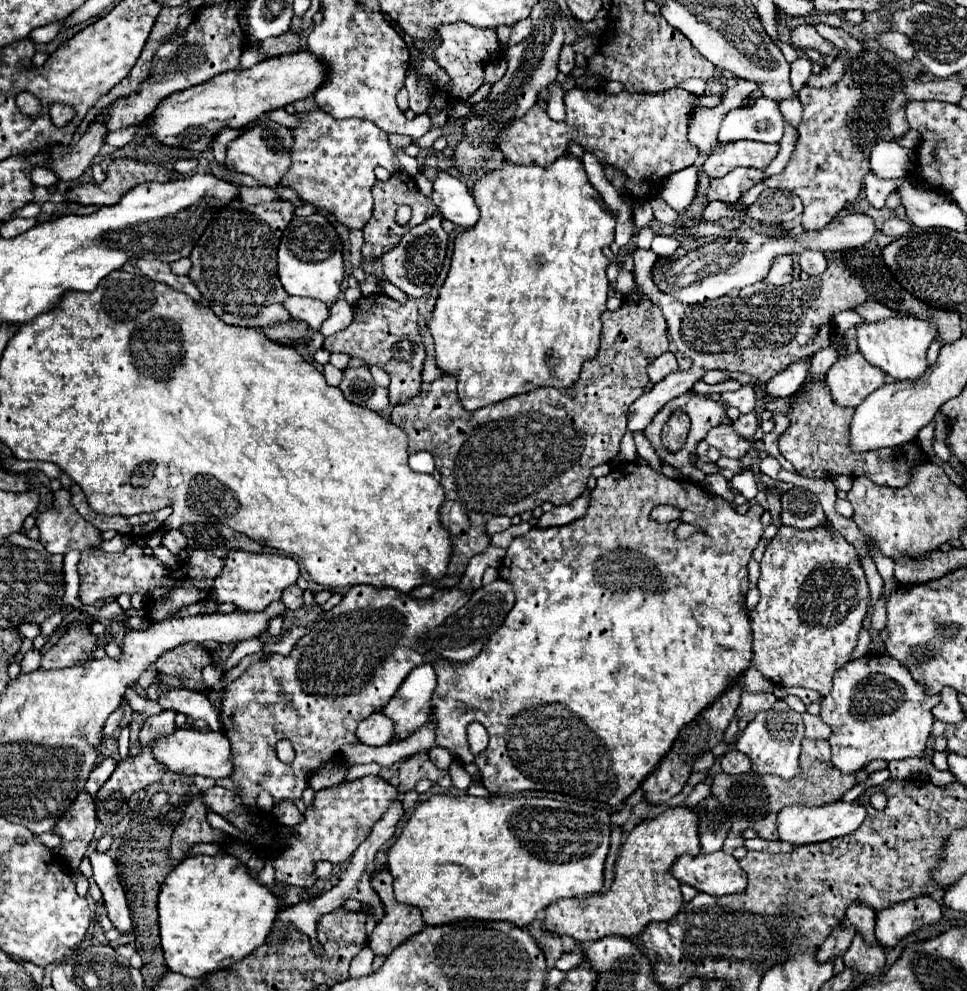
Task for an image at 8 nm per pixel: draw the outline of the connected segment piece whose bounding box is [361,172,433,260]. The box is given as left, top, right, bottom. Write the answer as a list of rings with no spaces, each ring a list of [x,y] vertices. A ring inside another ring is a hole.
[[[395,172],[395,174],[391,174],[391,178],[385,180],[385,182],[377,180],[371,192],[373,192],[373,216],[371,216],[371,220],[367,222],[367,226],[363,228],[365,244],[363,244],[363,248],[361,248],[361,254],[363,254],[365,260],[369,260],[369,254],[379,256],[379,254],[383,254],[387,248],[393,248],[393,246],[401,240],[401,236],[403,236],[405,230],[409,230],[409,228],[425,222],[427,214],[431,214],[431,210],[433,210],[433,202],[417,192],[417,186],[415,186],[413,178],[411,178],[409,174],[405,174],[405,172]],[[403,204],[407,204],[407,206],[413,208],[413,218],[411,218],[409,224],[405,224],[405,226],[397,224],[397,220],[395,220],[397,208],[403,206]]]

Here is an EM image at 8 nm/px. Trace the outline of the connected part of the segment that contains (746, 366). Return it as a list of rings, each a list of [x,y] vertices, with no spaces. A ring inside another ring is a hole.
[[[637,248],[633,252],[635,270],[633,276],[641,286],[643,294],[657,304],[667,320],[669,334],[677,344],[679,352],[693,360],[693,366],[685,372],[673,372],[661,382],[653,384],[651,390],[643,392],[629,408],[627,428],[631,432],[645,430],[653,416],[669,400],[685,394],[707,370],[727,370],[727,372],[745,372],[753,378],[767,382],[777,372],[785,370],[791,362],[801,358],[813,358],[813,354],[829,344],[831,332],[819,334],[823,324],[831,324],[833,316],[841,310],[851,310],[857,304],[867,300],[863,286],[843,264],[829,264],[827,272],[821,276],[811,276],[807,282],[791,282],[783,288],[767,286],[757,282],[743,288],[737,296],[723,296],[711,304],[679,304],[669,294],[661,292],[651,280],[651,266],[655,264],[657,254],[653,250]]]

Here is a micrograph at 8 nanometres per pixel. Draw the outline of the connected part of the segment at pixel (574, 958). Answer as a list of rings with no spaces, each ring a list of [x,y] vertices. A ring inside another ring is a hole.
[[[577,946],[577,948],[573,948],[573,950],[569,950],[569,952],[565,952],[559,960],[557,960],[557,968],[559,970],[573,970],[573,968],[579,968],[579,964],[583,964],[583,948],[581,946]]]

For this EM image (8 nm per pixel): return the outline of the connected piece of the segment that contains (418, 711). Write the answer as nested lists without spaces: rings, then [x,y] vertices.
[[[421,664],[407,676],[403,688],[399,688],[395,700],[383,708],[383,714],[395,720],[395,740],[407,738],[415,732],[429,716],[431,696],[437,688],[437,674],[431,664]]]

